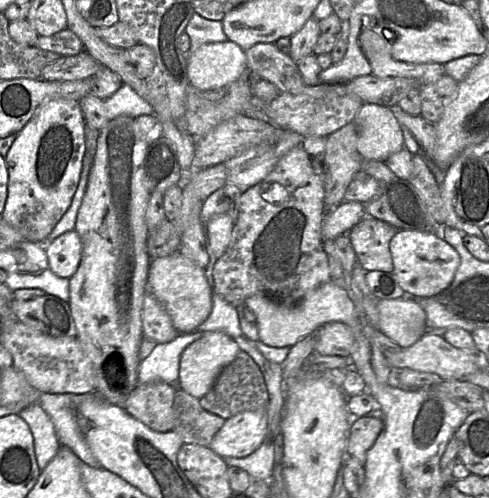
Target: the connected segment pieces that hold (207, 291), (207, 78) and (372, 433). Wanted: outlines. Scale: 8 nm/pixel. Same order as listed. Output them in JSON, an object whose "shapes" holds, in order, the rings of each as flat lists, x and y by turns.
{"shapes":[[[179,252,151,259,147,291,163,305,180,334,197,331,212,311,213,289,205,276,204,268,197,266]],[[230,40,199,46,187,56,186,67,189,84,203,91,222,88,250,71,244,50]],[[379,417,354,418,348,432,347,455,364,465,367,451,373,446,382,429,383,420]]]}

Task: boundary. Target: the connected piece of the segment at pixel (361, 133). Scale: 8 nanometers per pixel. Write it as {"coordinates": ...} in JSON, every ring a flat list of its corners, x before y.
{"coordinates":[[364,103,354,118,357,127,357,151,364,160,383,161,403,148,401,127,394,117,390,107]]}

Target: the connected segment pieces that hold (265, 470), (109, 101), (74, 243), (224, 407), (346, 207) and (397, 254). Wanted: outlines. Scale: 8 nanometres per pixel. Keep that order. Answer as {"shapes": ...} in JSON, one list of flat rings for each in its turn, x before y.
{"shapes":[[[265,436,262,444,249,456,244,458,223,458,224,462,230,467,238,467,255,480,269,481,274,468,274,448,269,436]],[[123,84,114,94,104,100,108,117,127,115,137,118,141,115,154,114,151,105,130,86]],[[75,230,59,235,45,245,49,268,62,278,69,279,77,270,82,252,82,243]],[[239,350,235,359,221,371,210,391,200,398,200,404,208,412,227,420,244,411,266,411,268,400,260,368,247,353]],[[343,201,324,216,321,227,323,241,347,234,365,216,365,204]],[[397,230,389,243,393,275,406,296,427,298,449,287,460,265,456,250,436,233]]]}

